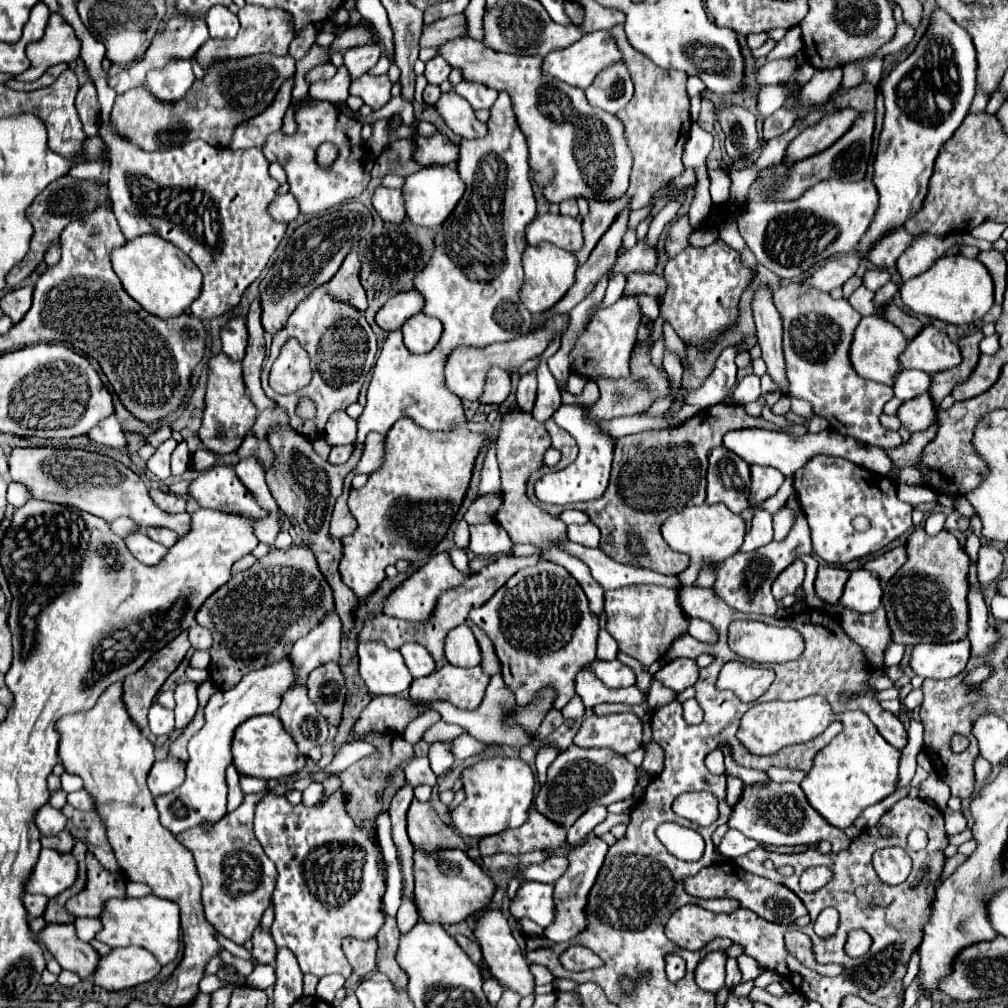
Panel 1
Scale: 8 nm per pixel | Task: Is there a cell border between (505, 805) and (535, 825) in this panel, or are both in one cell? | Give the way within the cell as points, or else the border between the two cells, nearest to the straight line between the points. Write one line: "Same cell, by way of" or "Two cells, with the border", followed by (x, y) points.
Two cells, with the border (479, 839), (483, 839), (486, 836), (499, 835), (500, 832), (508, 829), (519, 828), (528, 820), (529, 809), (534, 806)

